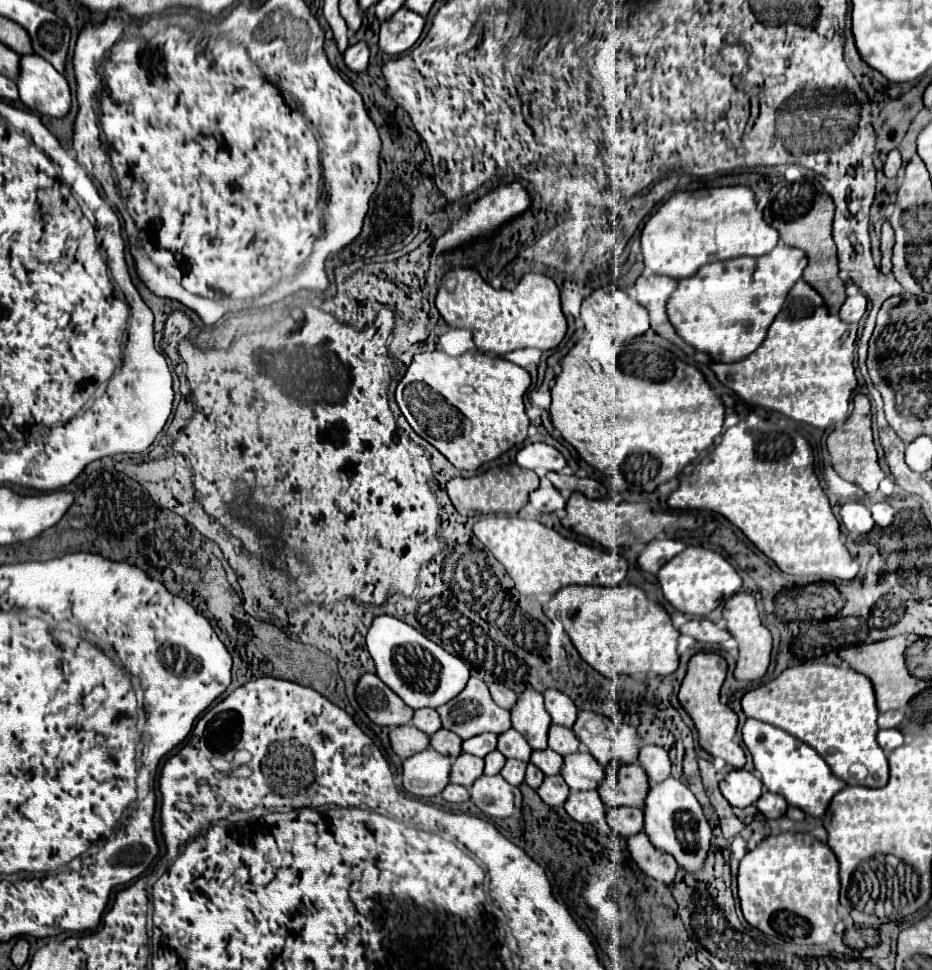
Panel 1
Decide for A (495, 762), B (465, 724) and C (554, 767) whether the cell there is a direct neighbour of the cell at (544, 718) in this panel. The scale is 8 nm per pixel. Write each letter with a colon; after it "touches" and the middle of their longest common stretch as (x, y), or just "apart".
A: apart
B: touches (510, 719)
C: touches (539, 749)

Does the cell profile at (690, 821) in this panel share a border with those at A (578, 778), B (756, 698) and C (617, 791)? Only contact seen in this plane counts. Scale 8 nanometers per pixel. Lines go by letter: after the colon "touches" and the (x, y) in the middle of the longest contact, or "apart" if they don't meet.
A: apart
B: apart
C: touches (646, 796)

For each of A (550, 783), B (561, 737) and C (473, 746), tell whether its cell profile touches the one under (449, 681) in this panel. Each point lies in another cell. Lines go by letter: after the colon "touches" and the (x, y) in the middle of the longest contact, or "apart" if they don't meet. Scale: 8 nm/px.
A: apart
B: apart
C: apart

